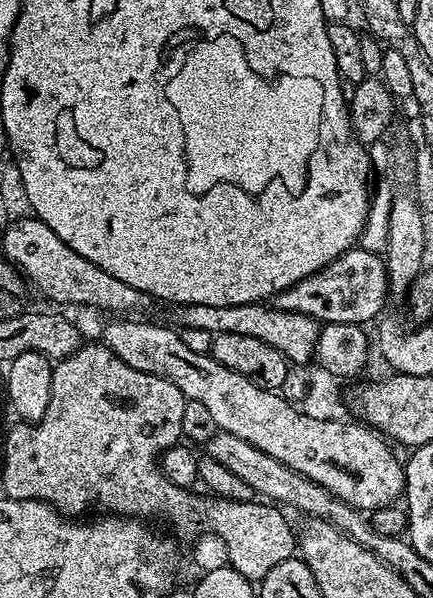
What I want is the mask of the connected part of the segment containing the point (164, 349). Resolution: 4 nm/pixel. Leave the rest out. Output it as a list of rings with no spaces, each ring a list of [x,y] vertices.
[[[122,317],[108,324],[102,343],[135,370],[158,375],[174,383],[184,397],[202,403],[210,410],[221,433],[238,435],[266,451],[278,463],[298,471],[306,479],[326,487],[330,495],[361,511],[395,505],[404,496],[404,466],[392,454],[393,446],[375,429],[356,419],[332,422],[314,419],[300,412],[287,396],[263,389],[238,371],[222,367],[209,354],[190,351],[175,329],[156,323]]]

